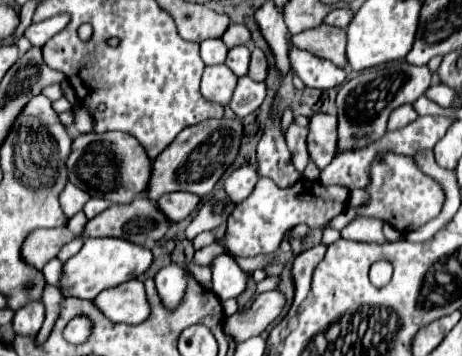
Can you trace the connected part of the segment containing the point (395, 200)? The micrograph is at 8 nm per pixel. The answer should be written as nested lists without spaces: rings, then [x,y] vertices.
[[[386,153],[378,161],[374,161],[374,165],[370,169],[370,185],[366,187],[366,191],[370,193],[368,205],[362,205],[356,209],[348,207],[342,215],[338,215],[330,223],[330,227],[340,231],[356,215],[366,215],[366,217],[378,217],[378,219],[390,223],[400,233],[404,233],[404,231],[420,227],[426,221],[430,221],[432,217],[436,217],[442,209],[442,203],[444,203],[444,191],[438,187],[438,183],[434,179],[426,177],[414,165],[412,157],[398,157],[394,153]]]

